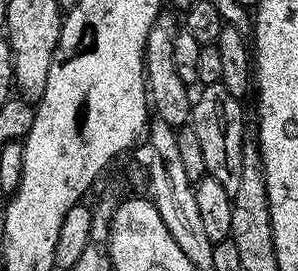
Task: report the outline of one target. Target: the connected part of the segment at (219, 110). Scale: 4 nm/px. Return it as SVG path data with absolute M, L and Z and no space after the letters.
M214 83L200 90L200 95L194 100L191 109L191 122L189 126L197 133L197 141L201 141L201 153L205 157L205 169L207 175L213 180L218 181L230 195L237 193L237 188L241 185L241 157L243 156L243 106L244 104L229 89L225 89L222 83Z

